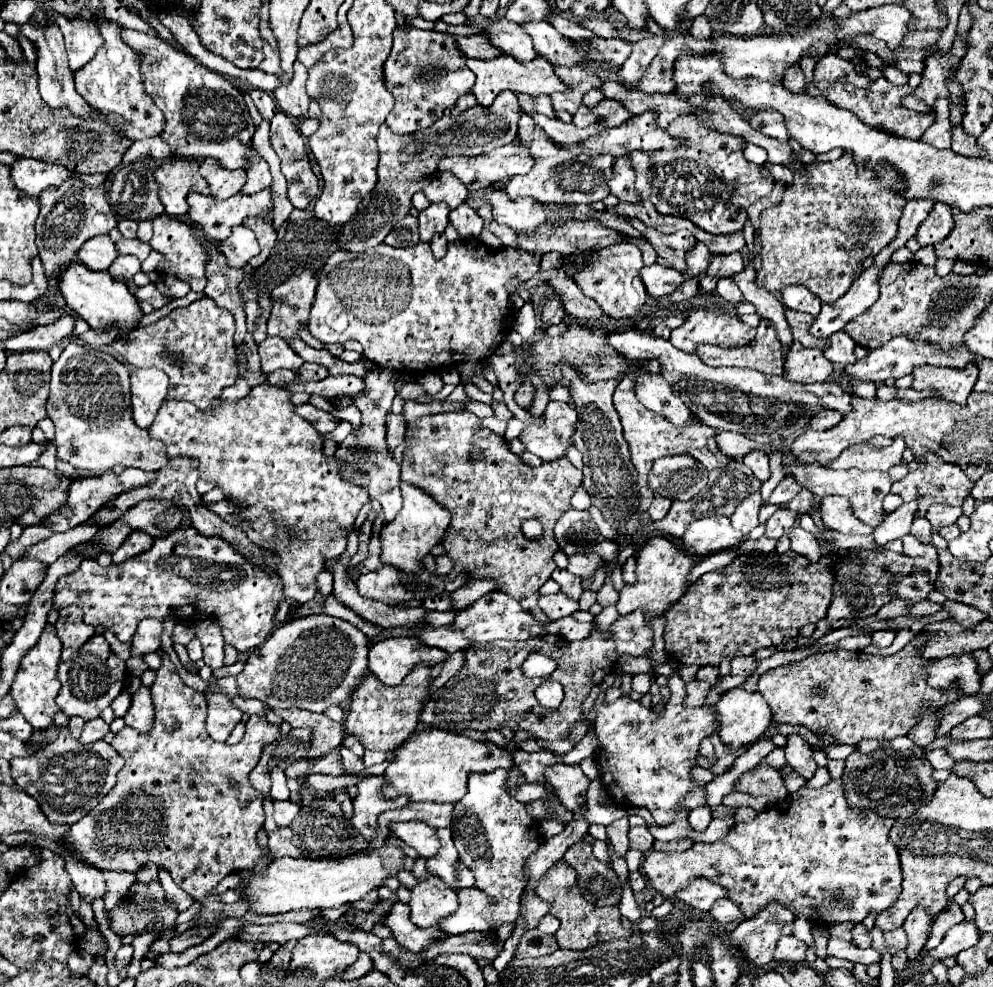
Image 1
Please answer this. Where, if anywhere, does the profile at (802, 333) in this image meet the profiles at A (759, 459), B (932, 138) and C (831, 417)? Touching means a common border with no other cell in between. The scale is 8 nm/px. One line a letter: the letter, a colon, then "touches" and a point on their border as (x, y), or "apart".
A: apart
B: apart
C: apart

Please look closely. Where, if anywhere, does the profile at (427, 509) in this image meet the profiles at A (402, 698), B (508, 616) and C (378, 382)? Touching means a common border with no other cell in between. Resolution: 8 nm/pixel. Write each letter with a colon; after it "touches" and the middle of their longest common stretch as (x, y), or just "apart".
A: apart
B: apart
C: touches (401, 503)

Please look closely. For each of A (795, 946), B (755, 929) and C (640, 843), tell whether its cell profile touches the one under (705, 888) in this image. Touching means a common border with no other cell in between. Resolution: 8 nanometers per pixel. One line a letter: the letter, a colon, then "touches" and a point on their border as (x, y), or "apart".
A: apart
B: apart
C: apart

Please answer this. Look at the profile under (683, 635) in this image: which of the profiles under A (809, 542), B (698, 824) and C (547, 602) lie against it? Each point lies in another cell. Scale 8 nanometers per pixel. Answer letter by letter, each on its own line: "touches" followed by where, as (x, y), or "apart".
A: touches (807, 557)
B: apart
C: apart

